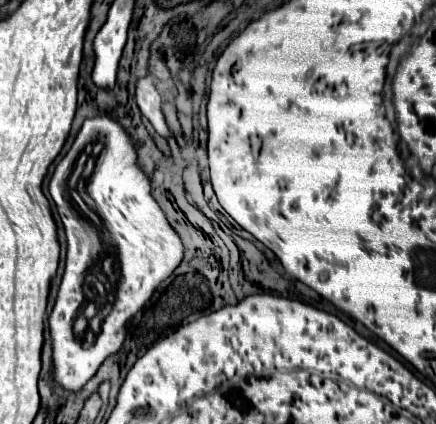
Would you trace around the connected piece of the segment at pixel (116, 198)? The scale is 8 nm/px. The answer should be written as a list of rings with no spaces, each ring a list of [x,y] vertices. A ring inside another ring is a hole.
[[[106,114],[84,120],[72,148],[52,174],[49,193],[56,202],[67,240],[66,268],[48,316],[54,382],[66,392],[80,392],[100,364],[122,350],[130,318],[150,302],[160,284],[182,264],[186,248],[152,196],[152,180],[138,164],[132,136]],[[96,170],[106,172],[108,180],[100,180],[100,174],[98,180],[92,180]],[[72,172],[80,172],[80,180],[68,180]],[[86,198],[94,202],[92,214],[100,216],[101,228],[96,228],[91,223],[94,220],[82,210]]]

